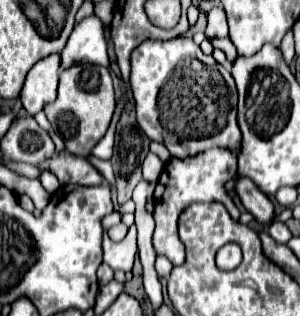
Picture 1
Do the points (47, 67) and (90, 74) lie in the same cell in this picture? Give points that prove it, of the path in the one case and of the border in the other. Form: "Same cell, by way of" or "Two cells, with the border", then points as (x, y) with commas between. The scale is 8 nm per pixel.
Two cells, with the border (43, 110), (45, 105), (49, 105), (50, 102), (53, 102), (57, 98), (59, 75), (61, 69), (63, 69)

